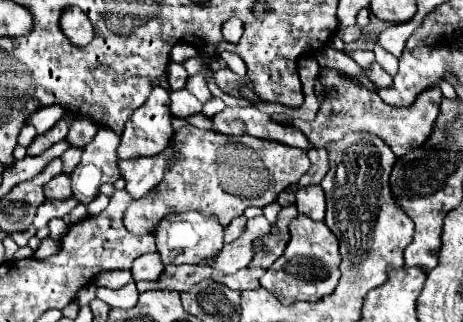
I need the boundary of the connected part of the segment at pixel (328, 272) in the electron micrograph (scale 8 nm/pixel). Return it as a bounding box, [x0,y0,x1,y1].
[260,214,340,306]

